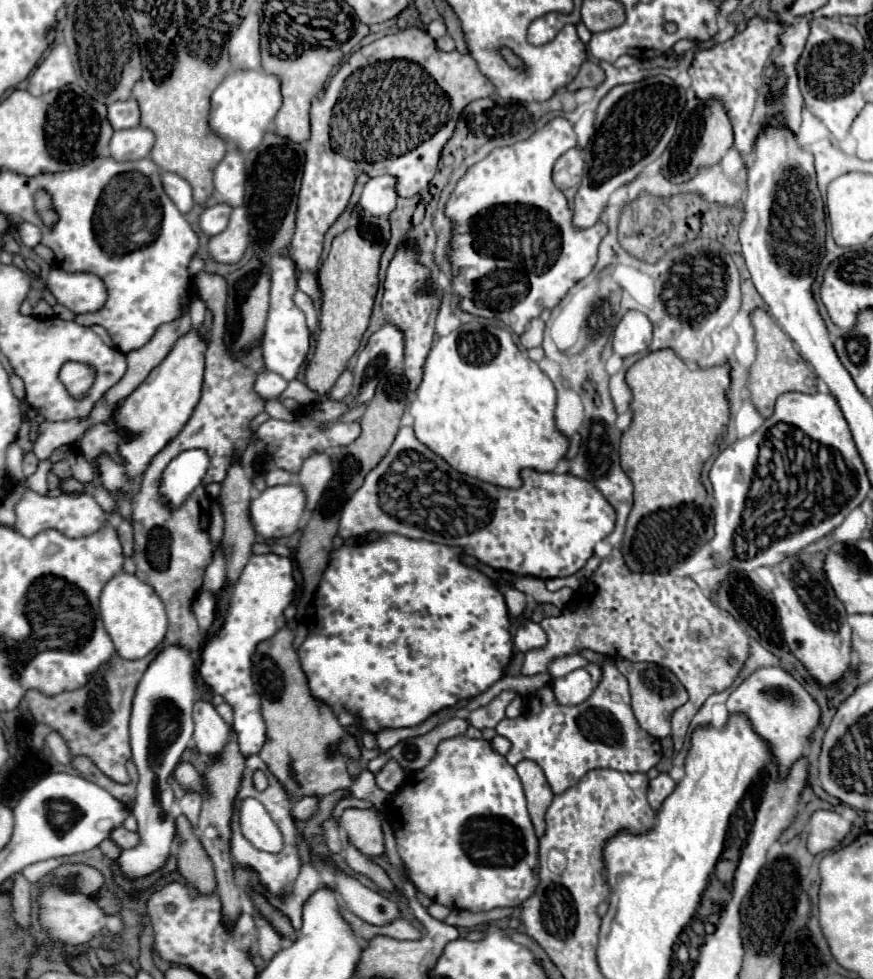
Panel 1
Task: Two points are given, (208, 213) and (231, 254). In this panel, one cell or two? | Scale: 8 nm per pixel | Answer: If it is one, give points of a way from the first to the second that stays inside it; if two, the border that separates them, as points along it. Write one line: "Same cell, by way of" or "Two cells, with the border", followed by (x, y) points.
Two cells, with the border (210, 239), (213, 236), (217, 236), (217, 234), (220, 234), (221, 232), (223, 232), (223, 230), (225, 230), (225, 228), (227, 228), (233, 208)

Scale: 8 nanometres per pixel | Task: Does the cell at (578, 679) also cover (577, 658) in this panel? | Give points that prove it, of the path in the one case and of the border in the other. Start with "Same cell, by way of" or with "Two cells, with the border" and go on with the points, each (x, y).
Two cells, with the border (552, 680), (562, 678), (563, 676), (570, 674), (571, 672), (573, 672), (573, 670), (576, 670), (577, 668), (585, 667)

